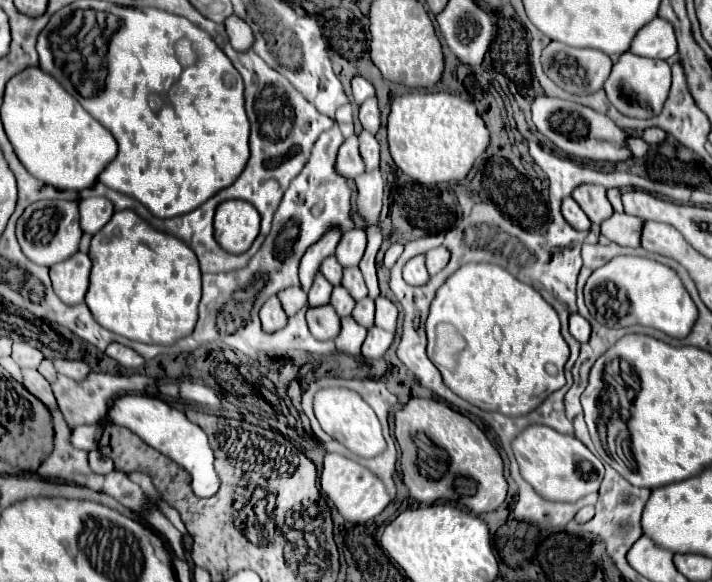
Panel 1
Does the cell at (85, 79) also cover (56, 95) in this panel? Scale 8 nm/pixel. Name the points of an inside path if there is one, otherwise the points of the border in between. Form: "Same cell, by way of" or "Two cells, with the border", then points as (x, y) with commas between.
Two cells, with the border (39, 66), (45, 73), (54, 77), (63, 86), (63, 89), (77, 99), (87, 110), (87, 113), (90, 113), (96, 119)

